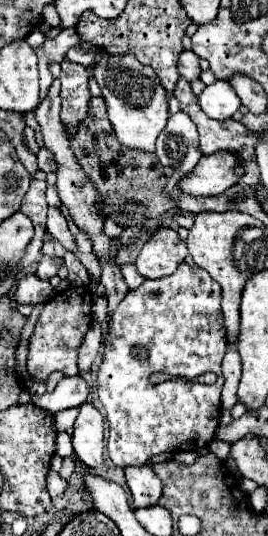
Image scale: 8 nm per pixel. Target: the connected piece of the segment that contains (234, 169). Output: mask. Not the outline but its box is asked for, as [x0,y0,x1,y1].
[179,151,243,197]

